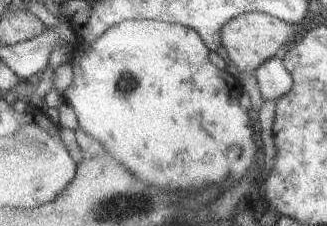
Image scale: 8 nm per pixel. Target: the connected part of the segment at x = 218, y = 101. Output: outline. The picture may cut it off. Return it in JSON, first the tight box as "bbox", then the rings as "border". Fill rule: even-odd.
{"bbox":[64,19,258,192],"border":[[[134,19],[124,21],[122,24],[110,28],[108,32],[101,34],[93,43],[77,44],[73,50],[73,81],[64,91],[64,98],[76,111],[79,128],[85,133],[88,132],[90,136],[94,136],[96,140],[100,140],[106,146],[104,150],[108,154],[112,154],[120,164],[124,164],[140,182],[160,186],[168,192],[174,192],[174,190],[202,190],[202,188],[212,186],[212,184],[218,184],[218,186],[224,186],[224,190],[230,190],[246,176],[246,172],[254,166],[254,161],[258,156],[258,148],[256,142],[254,142],[254,132],[258,128],[255,121],[250,118],[248,112],[240,104],[239,98],[243,93],[240,80],[228,71],[216,68],[210,62],[210,47],[204,42],[205,40],[198,36],[196,30],[180,23]]]}

